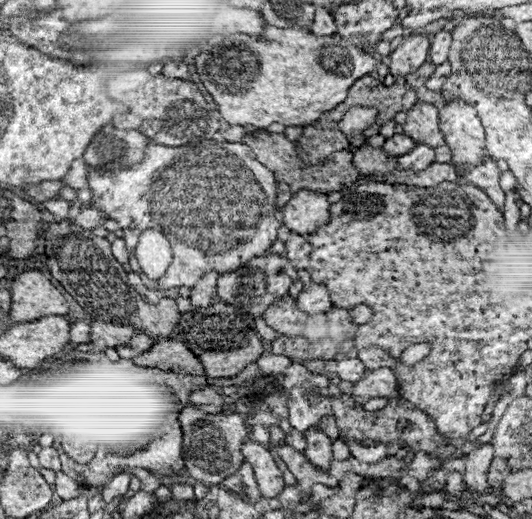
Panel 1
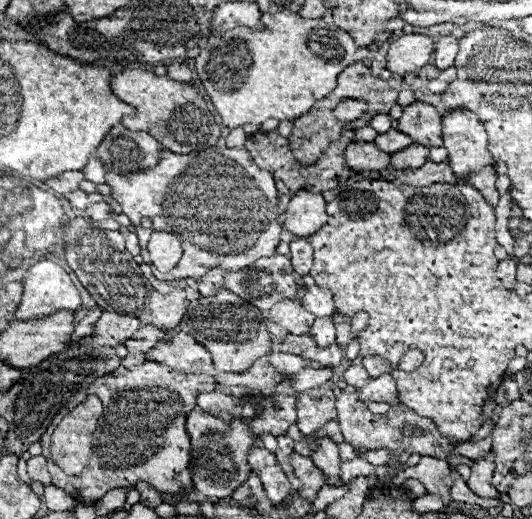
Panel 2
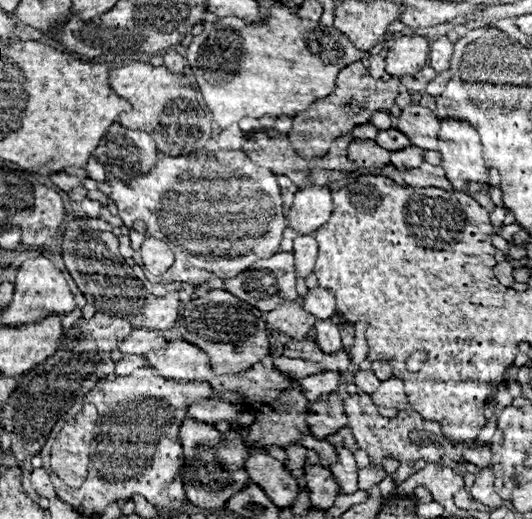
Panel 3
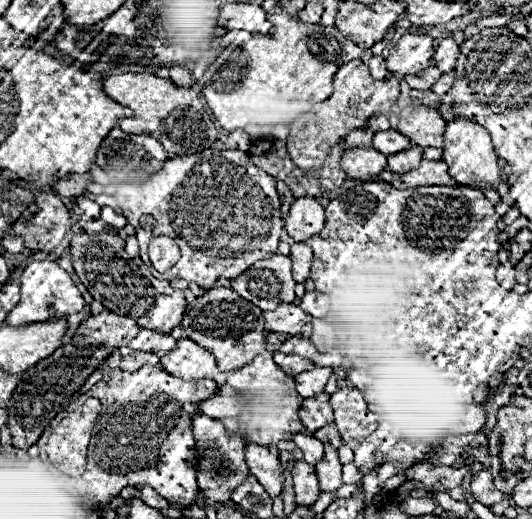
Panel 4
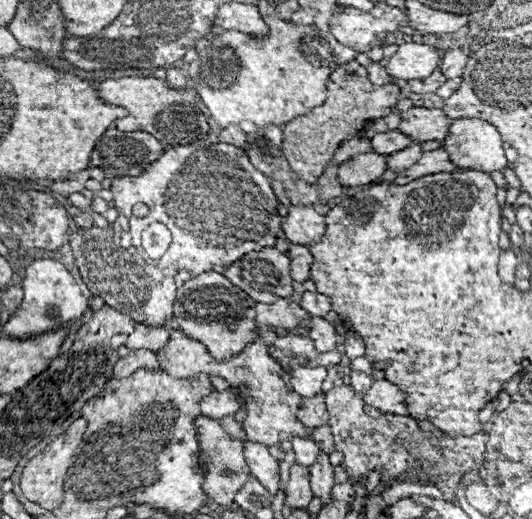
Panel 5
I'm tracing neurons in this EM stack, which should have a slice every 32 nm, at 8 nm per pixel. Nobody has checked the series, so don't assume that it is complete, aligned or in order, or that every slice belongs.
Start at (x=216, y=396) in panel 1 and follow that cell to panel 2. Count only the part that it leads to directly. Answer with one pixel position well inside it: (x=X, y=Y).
(x=218, y=401)

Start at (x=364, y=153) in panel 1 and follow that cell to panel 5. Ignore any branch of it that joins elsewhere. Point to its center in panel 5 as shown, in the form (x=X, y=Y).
(x=363, y=170)

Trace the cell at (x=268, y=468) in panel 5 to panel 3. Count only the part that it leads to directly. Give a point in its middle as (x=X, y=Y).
(x=268, y=473)

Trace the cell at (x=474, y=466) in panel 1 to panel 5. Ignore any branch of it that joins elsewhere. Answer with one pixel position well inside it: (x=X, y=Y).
(x=478, y=497)

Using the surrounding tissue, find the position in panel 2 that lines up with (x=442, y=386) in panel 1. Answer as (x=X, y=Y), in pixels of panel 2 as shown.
(x=438, y=392)

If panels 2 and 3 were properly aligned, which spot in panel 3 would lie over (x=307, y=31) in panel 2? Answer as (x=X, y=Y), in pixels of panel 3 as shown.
(x=306, y=29)

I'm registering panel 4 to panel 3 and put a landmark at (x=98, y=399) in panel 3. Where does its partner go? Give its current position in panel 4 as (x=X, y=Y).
(x=102, y=392)

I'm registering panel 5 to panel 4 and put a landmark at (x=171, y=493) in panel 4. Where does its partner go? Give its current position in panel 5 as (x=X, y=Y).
(x=171, y=503)

